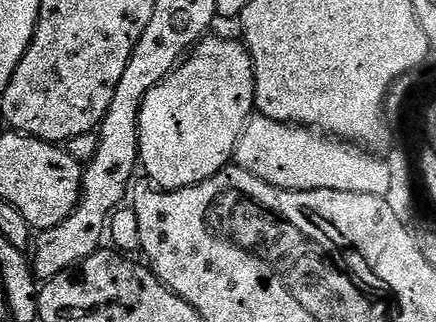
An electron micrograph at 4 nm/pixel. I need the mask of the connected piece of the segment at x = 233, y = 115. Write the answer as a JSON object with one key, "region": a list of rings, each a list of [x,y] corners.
{"region":[[[205,36],[192,47],[190,53],[185,57],[184,61],[176,67],[172,73],[167,74],[158,85],[150,88],[148,95],[144,97],[144,103],[140,109],[140,161],[139,165],[145,170],[147,181],[155,184],[159,189],[181,190],[187,186],[196,186],[200,182],[210,180],[218,171],[224,169],[233,161],[236,145],[242,136],[244,126],[248,123],[248,119],[253,117],[254,107],[256,105],[256,77],[254,76],[254,68],[252,67],[252,57],[248,54],[248,47],[243,41],[232,38],[212,38],[213,36]]]}

